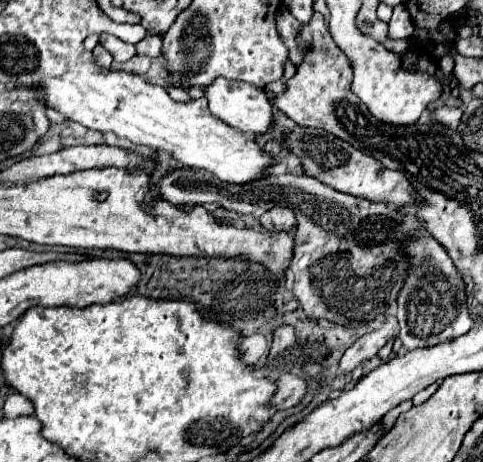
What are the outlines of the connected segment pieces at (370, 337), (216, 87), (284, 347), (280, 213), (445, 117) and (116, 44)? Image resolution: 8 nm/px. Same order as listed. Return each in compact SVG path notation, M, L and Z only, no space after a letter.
M386 317L384 325L376 331L370 331L366 335L362 335L342 357L340 361L340 373L348 373L348 371L354 371L358 365L366 363L368 359L372 359L380 347L386 345L388 339L396 337L398 335L398 321L396 317Z
M216 79L214 85L206 87L206 99L210 105L210 113L218 119L222 119L226 125L240 129L246 135L262 135L266 133L272 123L274 123L274 111L272 111L272 101L264 93L264 89L250 85L250 83L238 83L238 81L228 81L228 79Z
M286 325L286 327L276 329L276 333L274 333L274 343L272 343L272 349L270 349L270 359L282 355L284 351L290 351L290 347L296 345L296 343L298 343L298 339L296 339L296 335L294 335L294 327L288 327L288 325Z
M274 207L274 209L266 211L260 217L260 223L268 231L290 231L292 227L298 225L294 213L290 209L286 209L286 207Z
M440 107L432 113L432 121L438 121L450 129L458 129L462 117L462 109L460 107Z
M102 33L102 35L100 35L100 45L106 47L106 49L114 55L114 61L128 61L130 57L136 55L134 45L128 45L128 43L120 41L116 35Z

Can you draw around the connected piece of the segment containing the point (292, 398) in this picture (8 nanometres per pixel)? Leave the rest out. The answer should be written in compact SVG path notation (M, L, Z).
M286 373L282 375L278 381L278 391L274 393L274 411L282 411L282 409L290 409L290 407L296 407L302 397L306 395L306 389L308 389L308 383L304 377L300 375L292 375L292 373Z

